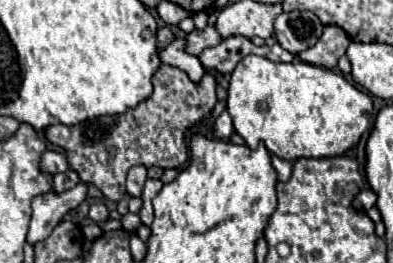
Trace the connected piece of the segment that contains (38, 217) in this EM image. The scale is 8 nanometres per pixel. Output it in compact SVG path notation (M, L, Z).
M79 182L67 192L41 194L33 200L33 218L27 234L27 242L33 246L49 238L53 228L65 218L71 208L77 208L87 198L87 184Z

